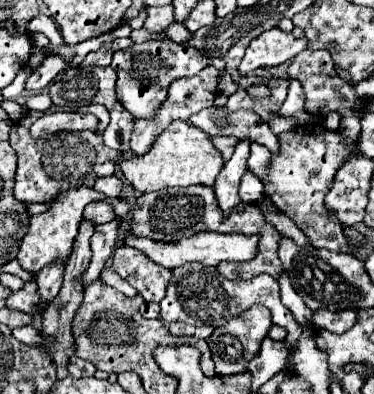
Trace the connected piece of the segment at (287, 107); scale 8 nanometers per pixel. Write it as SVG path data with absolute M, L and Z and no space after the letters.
M291 81L291 83L289 83L287 99L283 101L283 105L281 105L281 109L279 109L279 115L283 115L283 117L291 117L291 115L295 115L297 111L303 109L303 103L305 103L303 87L301 87L297 81Z

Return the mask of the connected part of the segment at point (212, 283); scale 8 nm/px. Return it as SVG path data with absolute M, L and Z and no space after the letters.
M187 263L181 267L171 269L171 281L167 287L167 293L161 301L161 315L159 319L163 323L171 321L183 321L189 325L211 325L219 327L221 323L227 323L233 315L239 315L241 311L249 309L253 303L263 303L269 307L273 315L273 323L283 325L287 329L287 349L293 349L297 345L297 339L303 331L291 315L291 311L281 303L279 295L279 283L275 279L269 279L269 275L259 275L253 281L227 281L219 275L215 267L205 267L201 263Z

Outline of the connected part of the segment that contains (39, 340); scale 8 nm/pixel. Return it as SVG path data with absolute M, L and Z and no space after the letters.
M19 327L19 329L13 329L13 337L17 339L17 341L21 341L21 343L27 343L27 345L35 345L35 347L39 347L39 345L43 345L43 333L41 331L37 331L35 327Z

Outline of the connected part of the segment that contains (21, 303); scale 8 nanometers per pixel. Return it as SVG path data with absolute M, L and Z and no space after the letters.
M27 281L21 291L13 293L7 299L7 307L9 309L17 309L17 311L23 311L27 315L35 315L37 313L37 307L39 307L39 295L35 291L35 283L33 281Z

